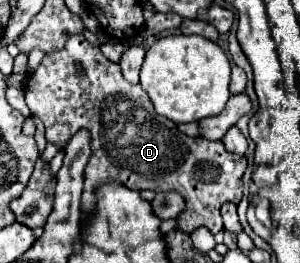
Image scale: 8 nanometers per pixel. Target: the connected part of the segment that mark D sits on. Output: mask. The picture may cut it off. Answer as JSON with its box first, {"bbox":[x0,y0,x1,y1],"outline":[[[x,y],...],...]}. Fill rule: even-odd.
{"bbox":[25,34,247,234],"outline":[[[73,34],[67,38],[65,48],[61,52],[49,52],[41,60],[39,68],[31,72],[25,80],[25,102],[29,110],[39,116],[45,124],[45,138],[47,142],[55,144],[59,152],[65,150],[67,142],[71,140],[77,130],[85,128],[91,134],[91,158],[85,166],[85,186],[81,196],[81,212],[95,212],[97,196],[95,190],[101,184],[119,182],[125,188],[131,190],[153,190],[153,192],[179,192],[185,200],[185,210],[177,216],[175,230],[183,230],[185,234],[191,234],[193,230],[205,226],[211,230],[211,234],[217,234],[223,230],[223,220],[219,214],[221,204],[225,202],[241,202],[241,176],[247,168],[247,162],[241,156],[225,152],[225,146],[221,142],[211,142],[205,138],[189,138],[187,134],[179,132],[177,124],[173,124],[169,118],[157,116],[147,92],[143,92],[141,84],[131,84],[123,78],[119,64],[107,60],[101,54],[101,48],[87,42],[83,34]],[[77,62],[85,74],[77,72]]]}

